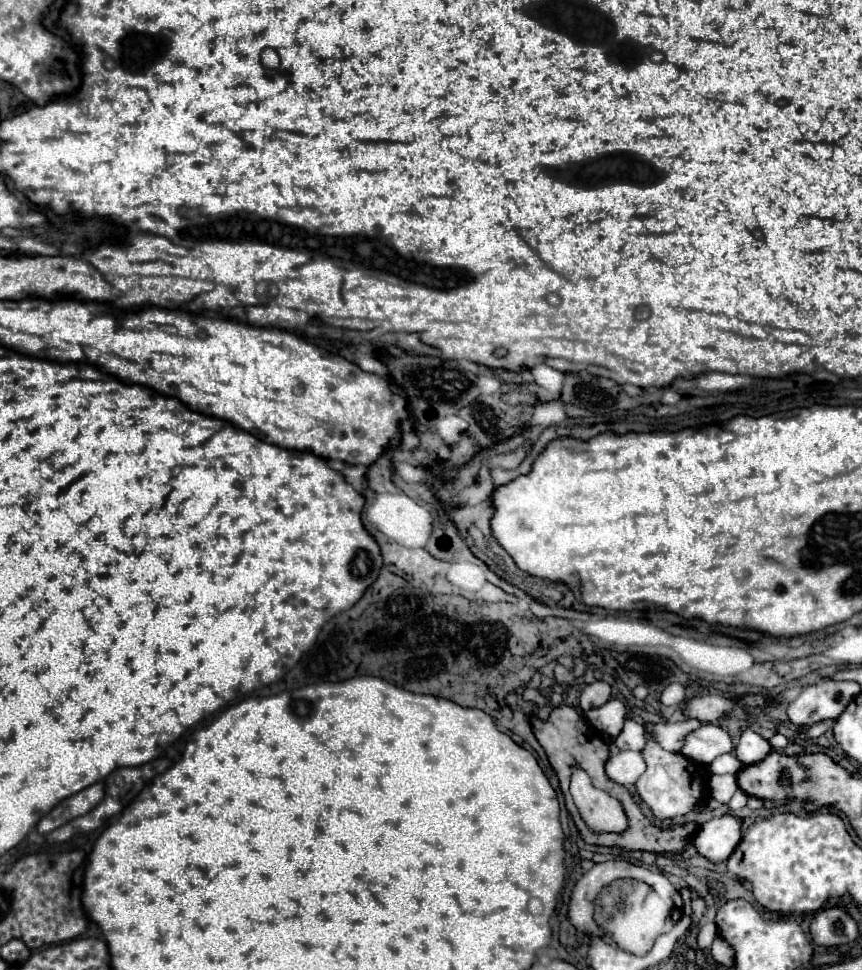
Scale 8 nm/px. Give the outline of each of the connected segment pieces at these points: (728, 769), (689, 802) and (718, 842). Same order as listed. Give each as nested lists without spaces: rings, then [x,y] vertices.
[[[720,755],[716,759],[716,773],[736,773],[740,769],[740,761],[734,755]]]
[[[648,739],[642,755],[644,755],[644,761],[646,761],[648,769],[636,781],[636,789],[642,797],[642,801],[652,809],[654,817],[672,819],[672,817],[684,815],[690,809],[694,809],[706,797],[704,795],[704,781],[710,775],[712,767],[700,767],[700,765],[694,765],[690,759],[686,759],[680,753],[664,751],[652,739]]]
[[[736,815],[714,817],[694,835],[694,847],[710,861],[724,861],[732,855],[742,837],[742,819]]]

